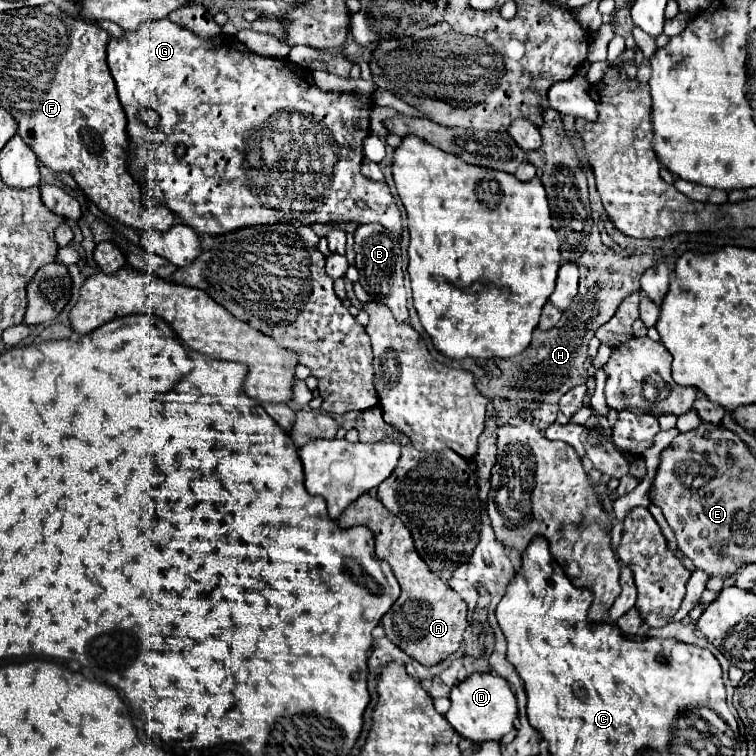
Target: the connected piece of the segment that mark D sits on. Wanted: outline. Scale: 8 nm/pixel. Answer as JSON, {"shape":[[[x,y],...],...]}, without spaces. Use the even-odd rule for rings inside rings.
{"shape":[[[474,673],[466,681],[458,683],[450,693],[452,707],[446,713],[448,723],[472,743],[484,741],[500,741],[508,731],[514,729],[514,721],[518,719],[516,697],[510,691],[508,681],[492,673]]]}

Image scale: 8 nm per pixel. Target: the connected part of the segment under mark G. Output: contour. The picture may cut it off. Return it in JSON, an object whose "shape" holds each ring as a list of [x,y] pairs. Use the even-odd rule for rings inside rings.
{"shape":[[[146,21],[138,27],[134,33],[124,33],[124,37],[110,37],[108,41],[108,67],[116,81],[120,103],[128,117],[128,135],[132,141],[132,159],[130,159],[130,171],[142,185],[142,205],[144,209],[156,209],[160,205],[166,205],[184,225],[192,227],[200,237],[206,233],[210,237],[232,233],[236,229],[254,227],[254,225],[272,225],[272,223],[290,223],[290,225],[314,225],[314,223],[380,223],[384,229],[390,229],[396,237],[402,235],[402,217],[400,209],[394,203],[394,197],[386,183],[366,179],[360,173],[360,165],[364,159],[362,143],[370,135],[370,111],[374,107],[372,97],[364,97],[358,93],[326,93],[318,89],[312,81],[312,75],[308,75],[306,69],[300,65],[292,65],[288,59],[272,59],[262,57],[246,49],[236,37],[232,35],[216,35],[210,39],[204,39],[182,29],[180,25],[172,21]],[[140,109],[152,109],[158,113],[160,121],[156,125],[144,125],[136,115]],[[178,145],[184,145],[186,151],[178,153]]]}

